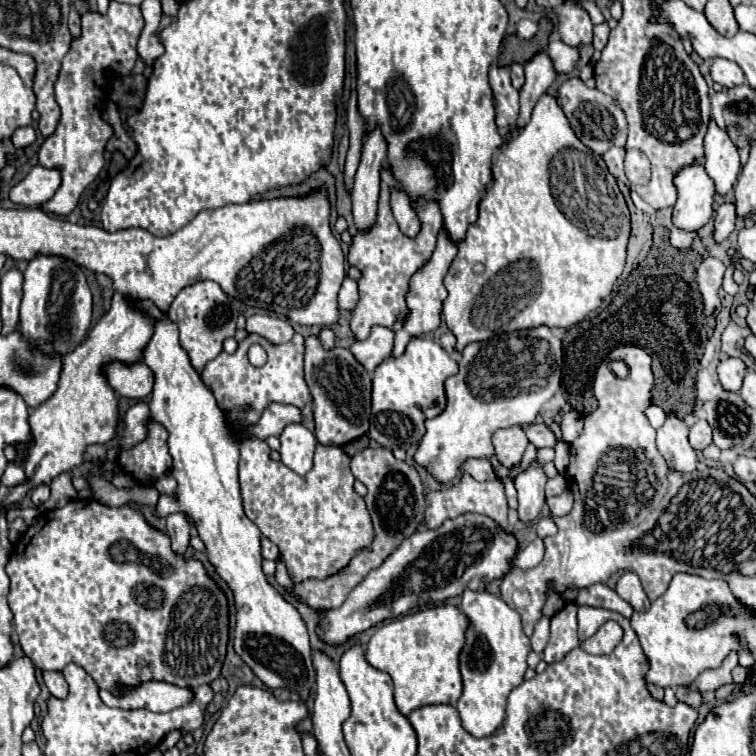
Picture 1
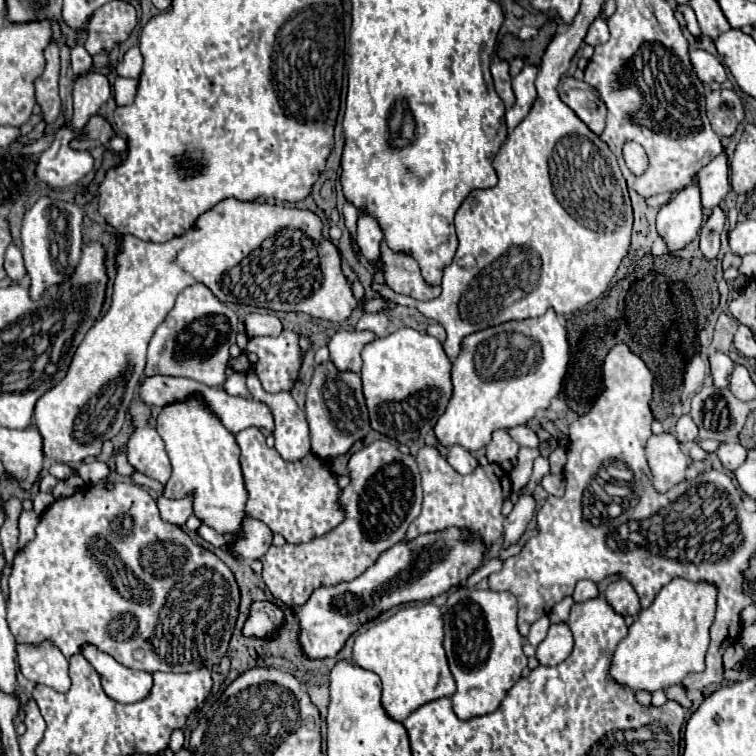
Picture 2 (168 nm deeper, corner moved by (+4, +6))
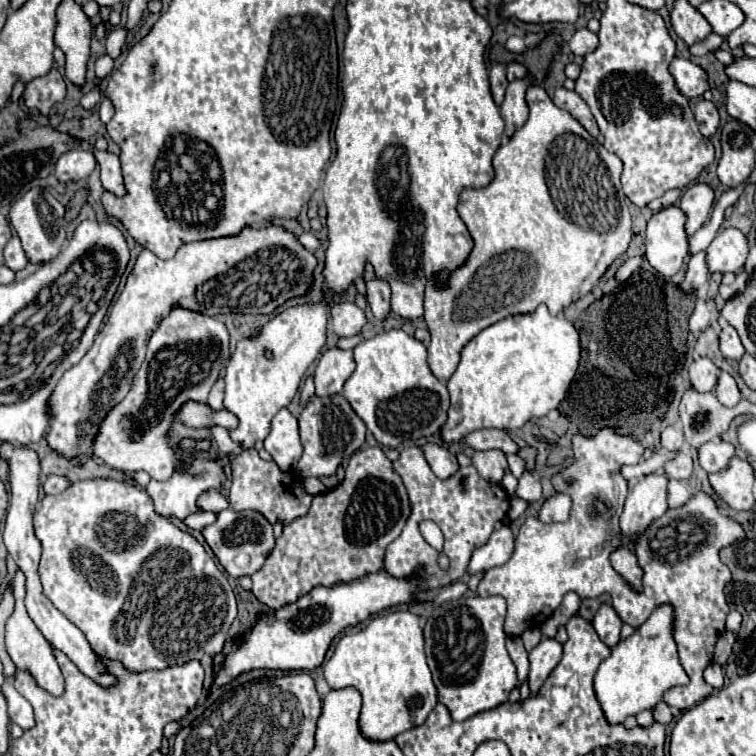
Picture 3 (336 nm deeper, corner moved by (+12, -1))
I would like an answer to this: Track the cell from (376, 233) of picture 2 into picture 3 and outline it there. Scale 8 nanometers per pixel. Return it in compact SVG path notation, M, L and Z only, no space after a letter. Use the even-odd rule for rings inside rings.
M366 263L364 267L364 281L366 281L366 291L368 291L366 293L368 305L372 313L376 315L376 319L384 321L390 311L390 285L386 279L374 273L374 267L370 263Z

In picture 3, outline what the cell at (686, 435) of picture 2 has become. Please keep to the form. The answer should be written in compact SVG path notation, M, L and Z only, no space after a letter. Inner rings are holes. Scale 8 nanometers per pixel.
M666 427L662 431L662 445L670 451L678 451L684 445L684 433L680 427Z

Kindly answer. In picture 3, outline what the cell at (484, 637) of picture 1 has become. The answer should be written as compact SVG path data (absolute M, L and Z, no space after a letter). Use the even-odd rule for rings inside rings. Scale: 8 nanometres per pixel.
M460 597L456 601L438 605L426 619L424 637L426 637L428 667L438 687L438 701L448 707L454 721L466 721L480 711L498 707L508 699L510 691L518 683L516 667L506 651L504 617L506 617L504 597Z

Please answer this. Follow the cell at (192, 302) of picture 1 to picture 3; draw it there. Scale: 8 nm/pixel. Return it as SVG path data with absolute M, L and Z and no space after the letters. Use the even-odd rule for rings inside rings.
M172 307L170 315L160 323L160 327L152 333L148 341L146 359L140 371L136 373L132 389L104 419L104 427L100 427L100 435L96 437L92 453L100 457L106 465L110 465L112 469L124 471L128 475L146 471L156 481L168 481L174 473L176 457L168 443L166 431L170 423L174 421L174 413L180 409L180 403L188 399L204 403L212 385L218 379L218 373L228 363L228 359L230 359L230 341L228 341L228 329L222 321L204 313L184 309L184 307Z

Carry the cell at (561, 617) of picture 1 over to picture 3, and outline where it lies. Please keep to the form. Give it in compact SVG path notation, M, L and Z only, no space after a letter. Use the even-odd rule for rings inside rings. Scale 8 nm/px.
M544 637L532 651L530 651L530 673L528 673L528 685L532 695L542 687L550 671L560 663L562 659L562 643L556 639Z

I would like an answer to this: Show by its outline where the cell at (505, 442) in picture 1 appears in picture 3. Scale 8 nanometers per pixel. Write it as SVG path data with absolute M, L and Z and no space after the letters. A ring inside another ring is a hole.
M488 449L488 451L476 451L472 455L472 465L480 473L480 477L488 479L490 483L500 483L506 465L506 455L500 449Z

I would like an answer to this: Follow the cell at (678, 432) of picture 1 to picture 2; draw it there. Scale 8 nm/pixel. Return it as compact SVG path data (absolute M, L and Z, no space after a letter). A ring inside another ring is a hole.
M664 432L660 436L650 436L646 444L646 458L652 474L652 484L658 492L668 492L684 480L688 468L688 458L682 454L680 444L674 434Z

